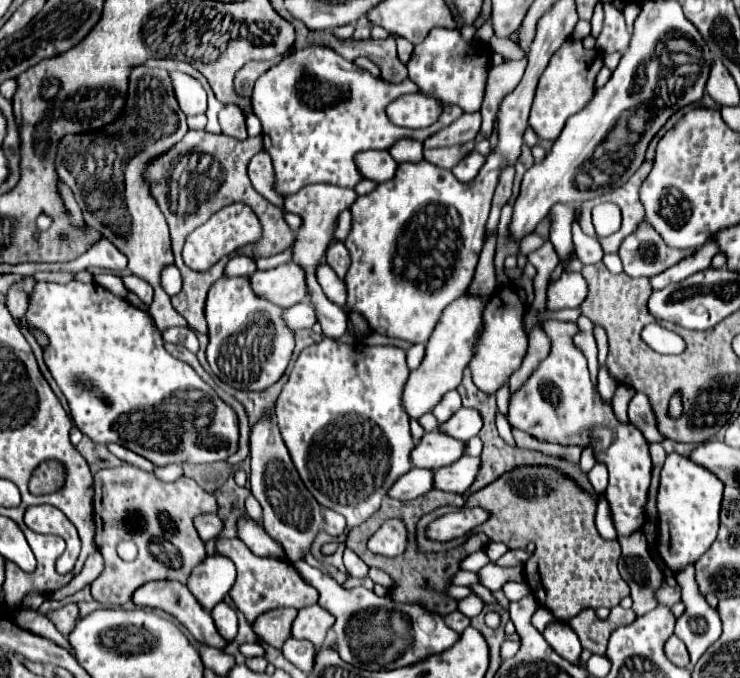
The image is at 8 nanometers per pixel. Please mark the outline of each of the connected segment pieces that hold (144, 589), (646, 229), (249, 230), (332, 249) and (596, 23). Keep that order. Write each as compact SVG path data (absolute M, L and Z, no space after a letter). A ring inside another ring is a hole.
M161 579L161 581L149 581L145 585L141 585L135 593L133 593L133 599L131 599L135 605L141 605L141 607L155 607L155 609L163 609L167 613L171 613L173 617L177 617L177 621L181 625L185 625L189 629L189 633L199 641L199 643L205 643L205 645L211 645L211 647L217 647L217 649L225 649L229 645L227 639L223 639L217 629L215 629L215 623L209 615L209 611L205 611L199 601L191 595L189 587L187 585L181 585L179 581L167 581L167 579Z
M641 221L635 233L623 239L619 247L619 257L623 261L623 271L631 277L653 277L669 269L671 265L685 259L697 249L675 249L669 247L663 237L647 223Z
M231 203L223 209L219 209L207 223L197 227L183 245L183 261L193 271L207 271L213 267L221 257L231 255L235 249L241 249L245 245L257 243L261 239L261 223L255 211L249 205L243 203Z
M339 241L328 246L326 250L326 262L335 269L335 273L337 273L341 279L345 277L345 273L347 273L347 269L349 269L349 263L351 263L351 261L349 261L349 253L347 253L343 242Z
M598 2L594 8L593 16L590 21L591 35L594 36L595 38L597 38L602 31L603 21L604 21L603 5L602 3Z

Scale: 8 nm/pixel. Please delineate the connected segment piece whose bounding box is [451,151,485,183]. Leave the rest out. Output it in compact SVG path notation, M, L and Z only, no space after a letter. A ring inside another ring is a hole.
M471 151L467 157L463 157L463 161L459 161L459 163L451 169L451 173L453 173L459 181L467 183L467 181L471 181L471 179L479 173L479 169L483 167L483 161L485 161L485 157L483 157L481 153Z

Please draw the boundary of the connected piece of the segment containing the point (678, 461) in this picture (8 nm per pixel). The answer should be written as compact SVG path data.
M677 453L667 455L661 469L661 481L657 491L659 513L659 543L657 553L665 565L679 575L687 565L695 565L699 557L711 547L719 531L719 511L723 499L723 483L701 465Z

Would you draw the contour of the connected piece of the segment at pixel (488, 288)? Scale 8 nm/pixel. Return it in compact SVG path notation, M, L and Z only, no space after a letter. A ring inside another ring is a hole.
M497 231L484 242L475 271L475 281L471 283L469 289L469 293L473 295L491 295L495 289L495 245L497 245Z

